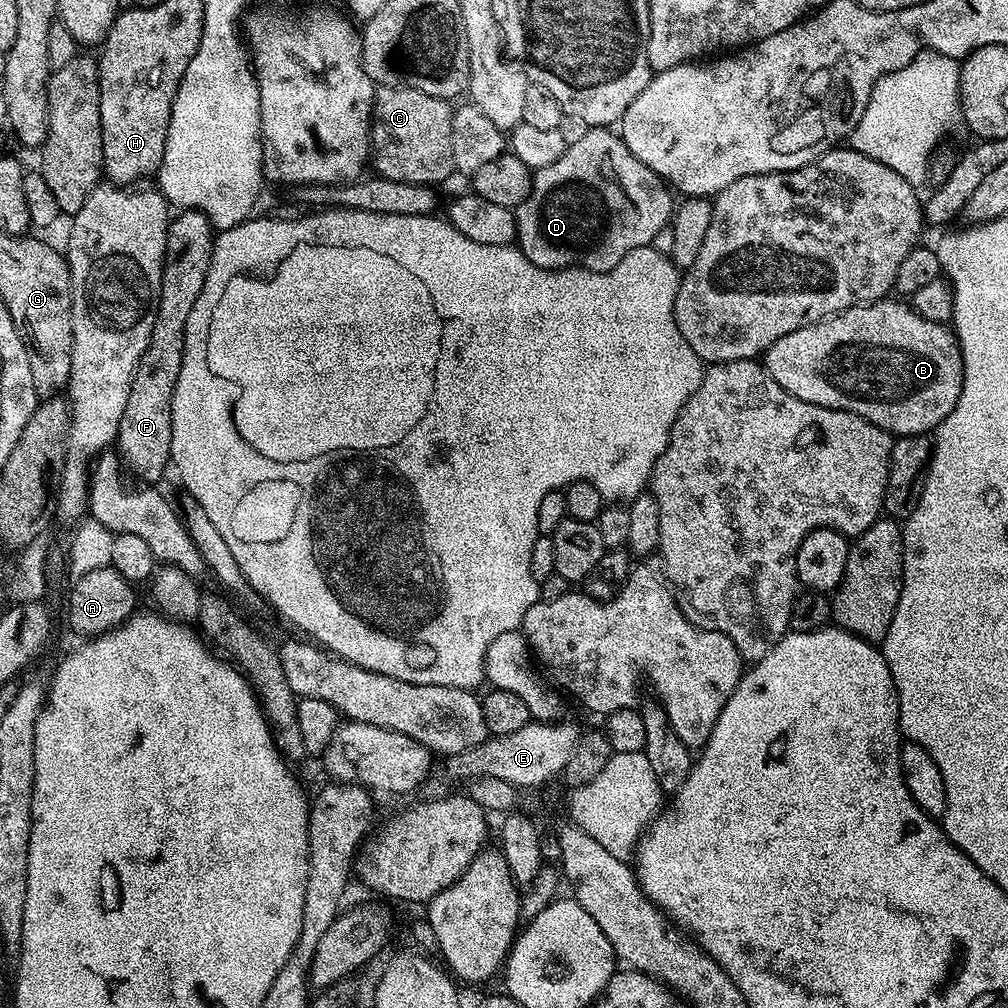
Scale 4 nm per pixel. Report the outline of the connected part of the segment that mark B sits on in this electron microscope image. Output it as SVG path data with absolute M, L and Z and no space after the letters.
M885 298L872 304L857 304L835 316L826 316L816 324L802 326L786 338L778 338L774 346L763 353L764 369L794 398L817 404L823 408L837 408L852 412L866 422L892 433L893 437L923 436L935 433L940 423L962 394L962 354L956 333L948 324L930 322L914 311L903 299Z

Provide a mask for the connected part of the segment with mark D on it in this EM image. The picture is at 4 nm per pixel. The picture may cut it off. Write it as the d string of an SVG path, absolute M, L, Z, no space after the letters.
M592 126L565 147L558 162L535 169L530 194L514 210L516 239L522 254L534 266L557 268L588 268L592 272L609 272L630 254L630 250L647 248L658 230L669 227L674 211L673 193L650 166L638 162L615 131Z

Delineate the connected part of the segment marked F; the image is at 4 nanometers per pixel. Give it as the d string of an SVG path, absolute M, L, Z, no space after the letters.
M181 211L176 215L171 217L168 226L162 290L158 298L154 330L130 382L130 398L126 398L126 410L122 410L118 434L114 441L123 467L127 471L129 468L140 479L137 481L148 486L159 485L164 471L170 468L172 395L178 382L178 370L182 370L186 318L190 318L190 310L194 310L194 302L198 302L198 294L202 294L202 286L210 270L214 239L214 229L206 214Z

